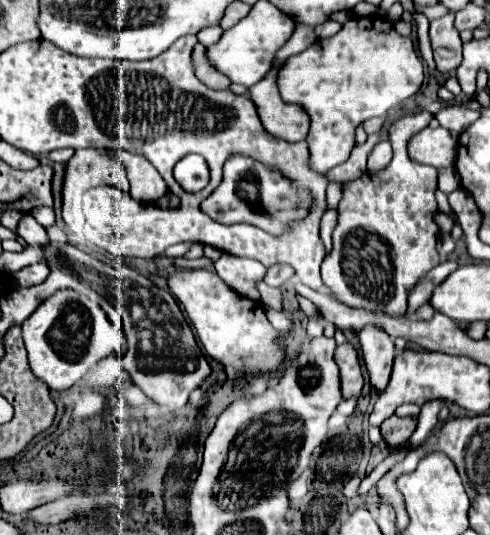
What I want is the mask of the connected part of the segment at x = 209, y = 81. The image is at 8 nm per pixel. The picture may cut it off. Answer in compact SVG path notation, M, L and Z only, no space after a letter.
M197 43L192 52L192 63L197 78L206 86L214 90L226 90L229 88L231 81L210 66L206 58L206 46Z

